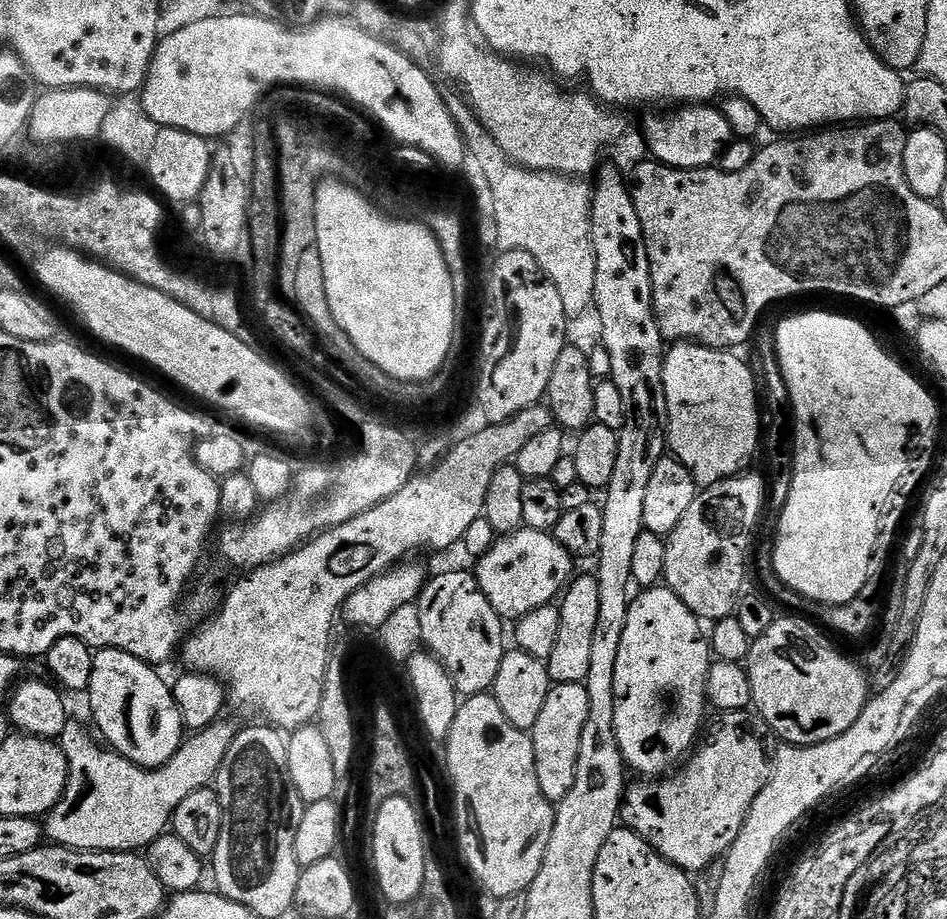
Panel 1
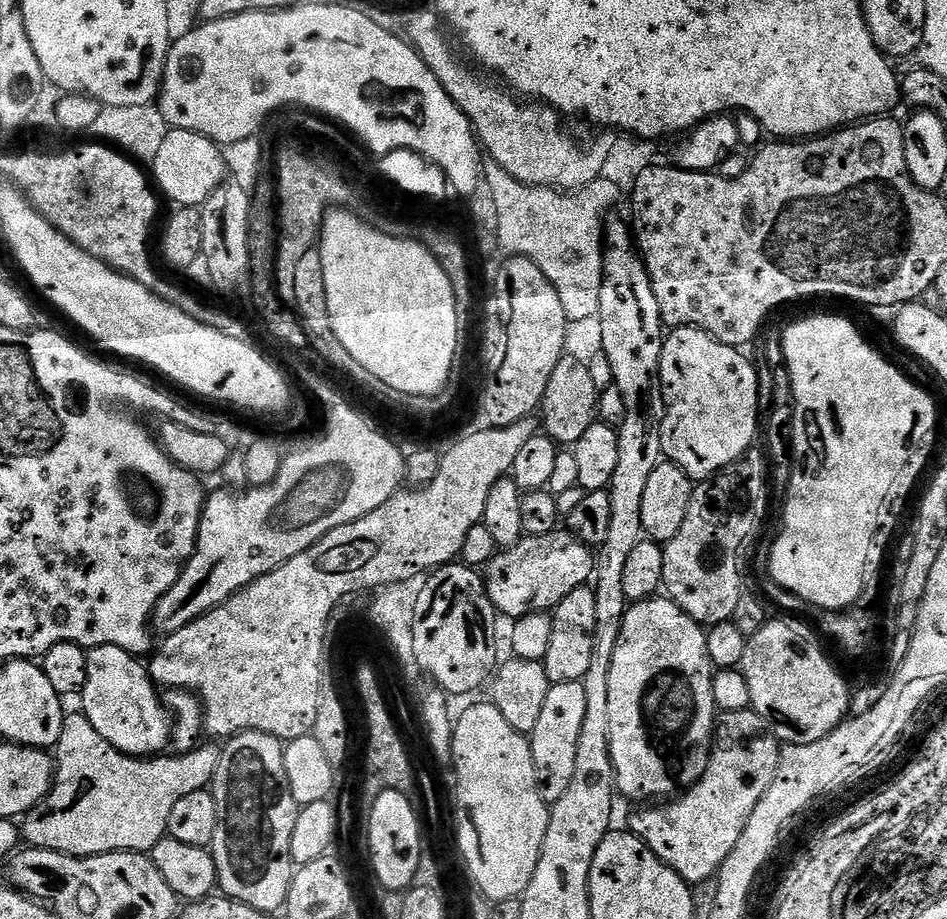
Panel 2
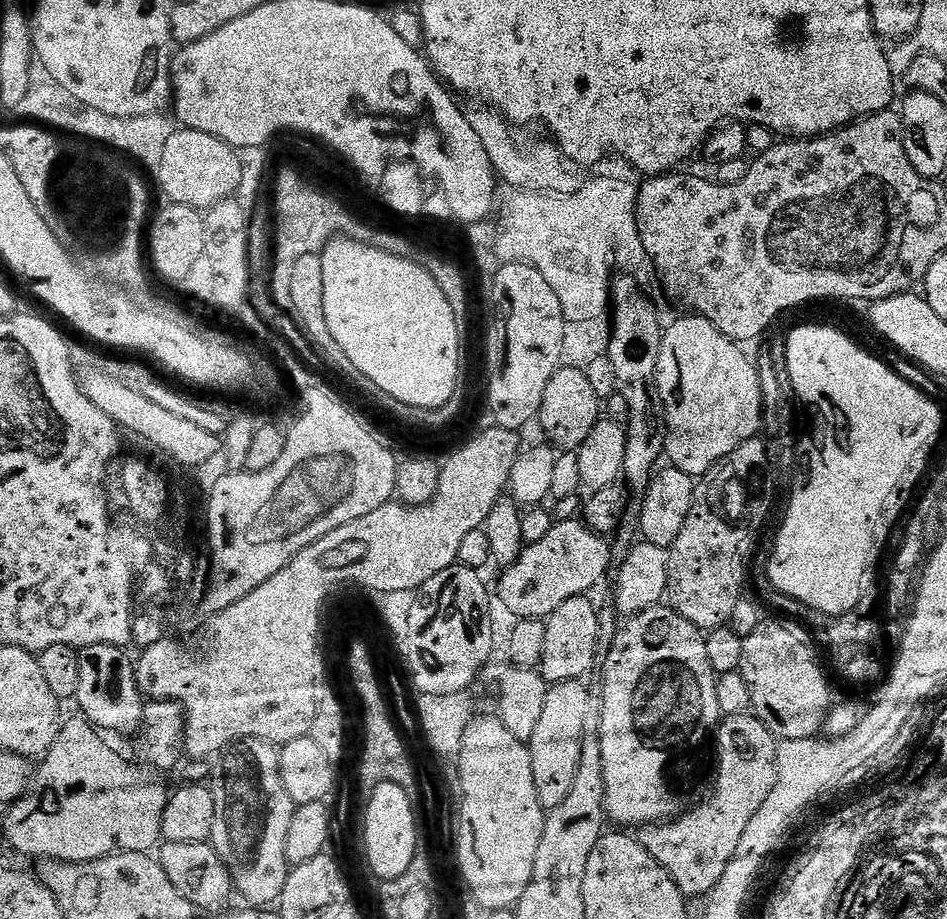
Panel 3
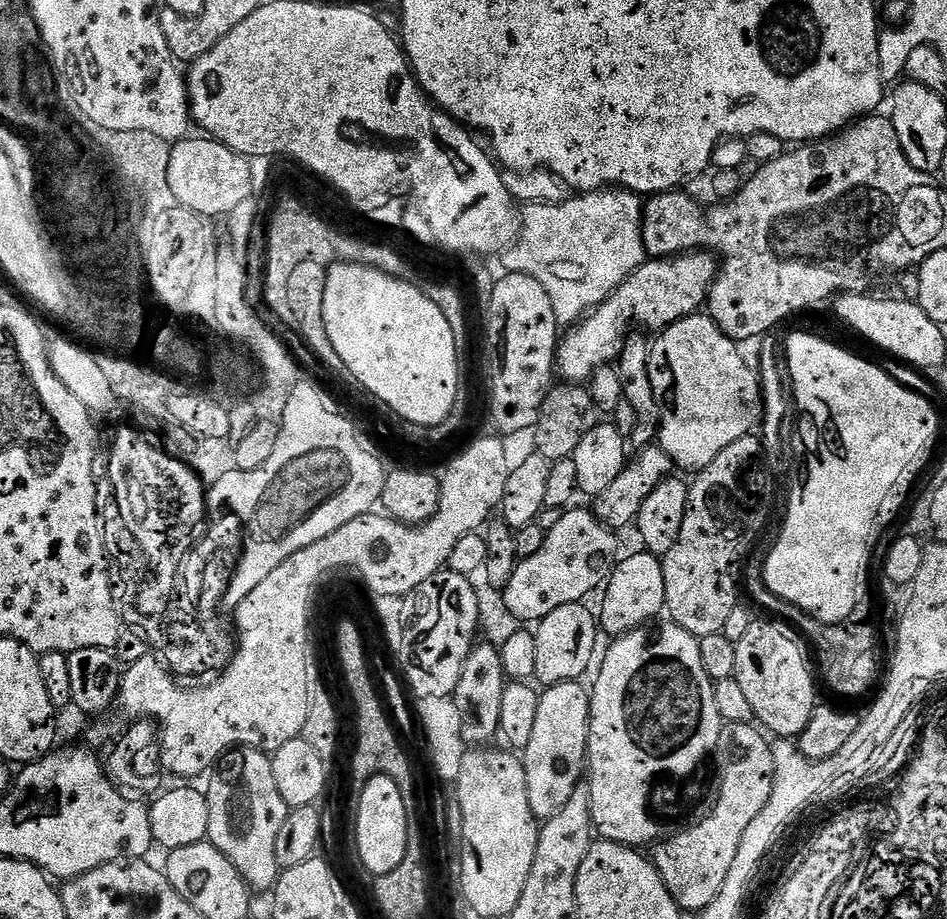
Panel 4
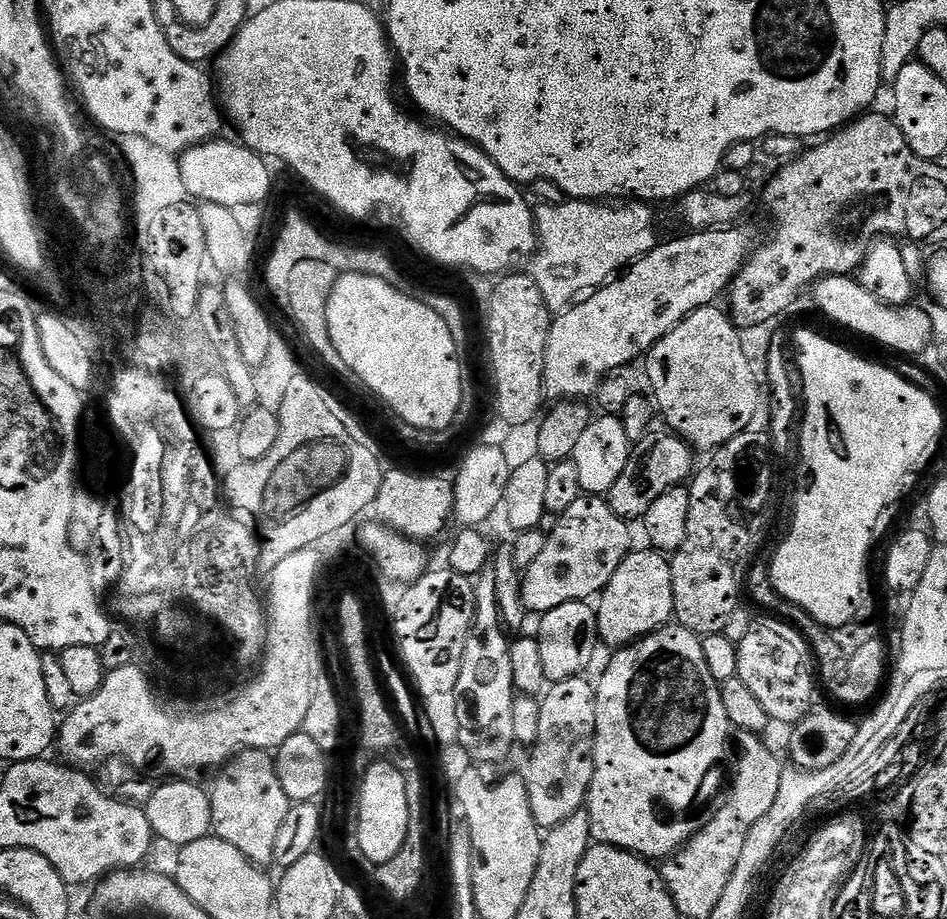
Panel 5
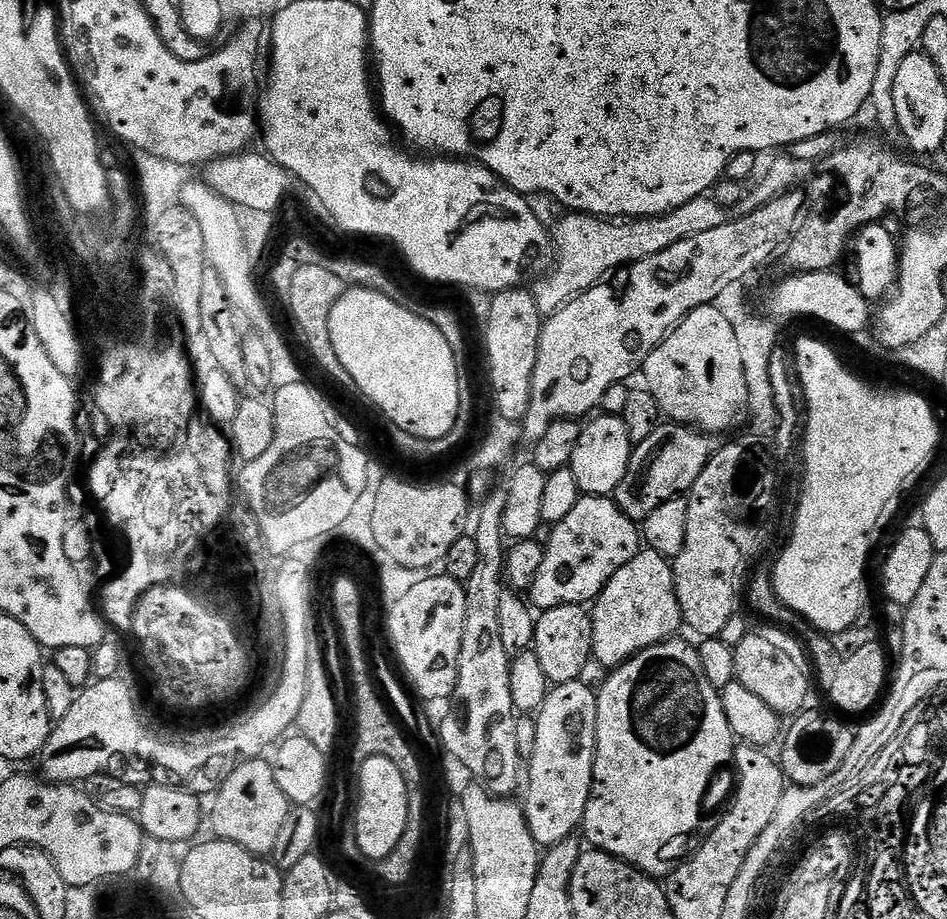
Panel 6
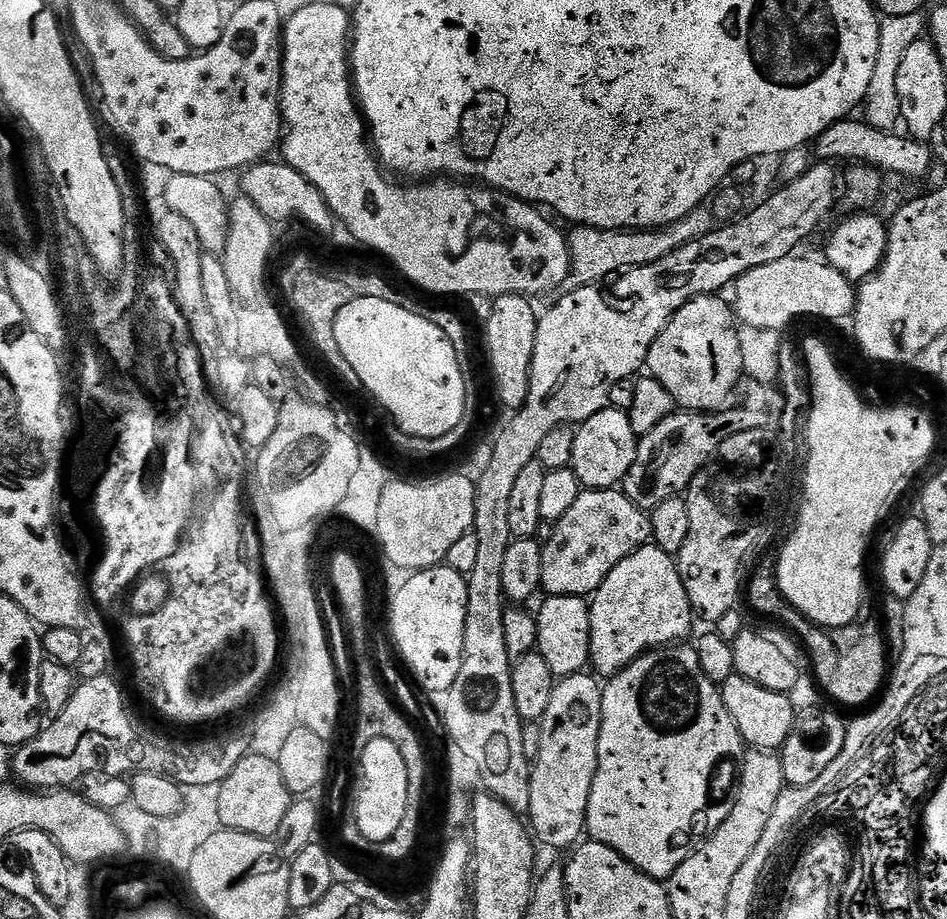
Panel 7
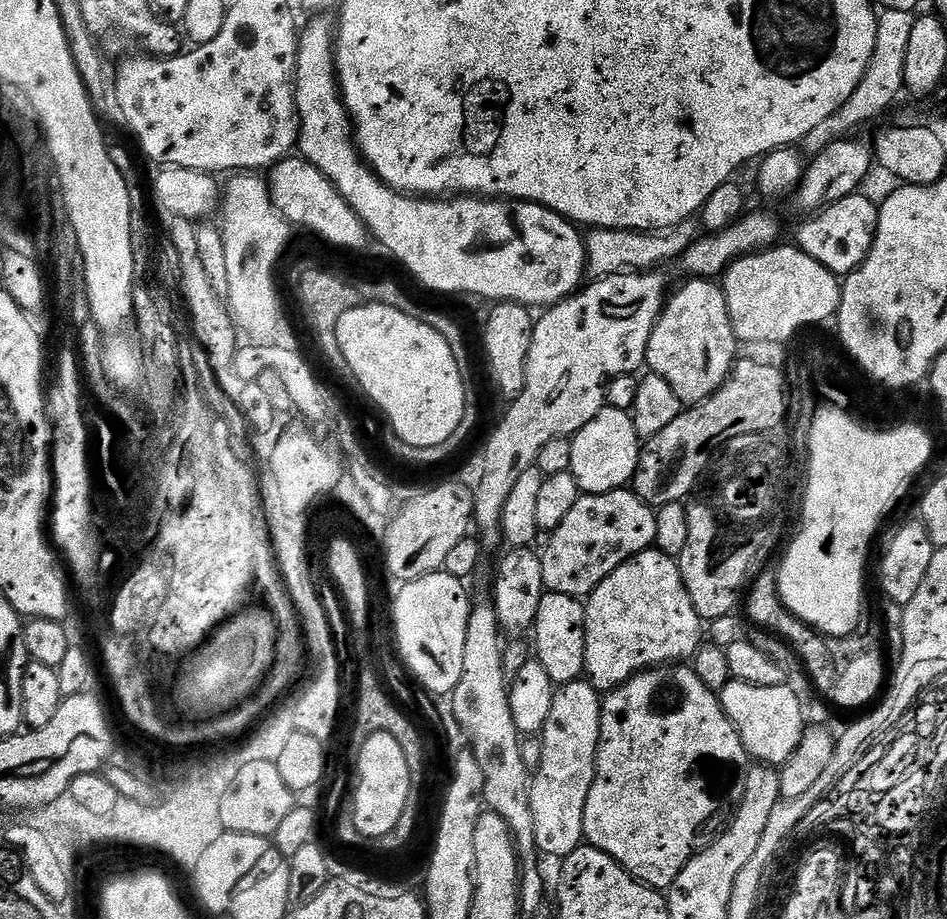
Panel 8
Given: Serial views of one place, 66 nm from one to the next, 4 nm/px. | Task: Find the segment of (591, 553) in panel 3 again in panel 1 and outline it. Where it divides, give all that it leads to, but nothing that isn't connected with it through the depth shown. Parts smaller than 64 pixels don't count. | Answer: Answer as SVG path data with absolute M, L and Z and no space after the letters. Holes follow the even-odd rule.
M520 527L508 535L501 535L495 546L484 556L475 561L474 575L482 594L494 606L494 610L505 621L521 620L530 610L538 610L538 606L553 603L563 593L566 585L573 579L572 564L574 558L558 543L551 532L539 532L533 528Z

